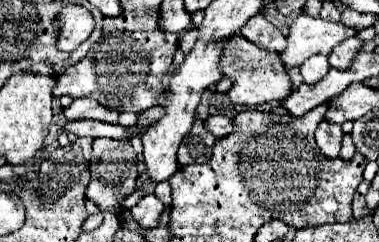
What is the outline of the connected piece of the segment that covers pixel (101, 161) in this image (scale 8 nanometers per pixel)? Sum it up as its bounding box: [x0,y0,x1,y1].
[86,138,136,214]

